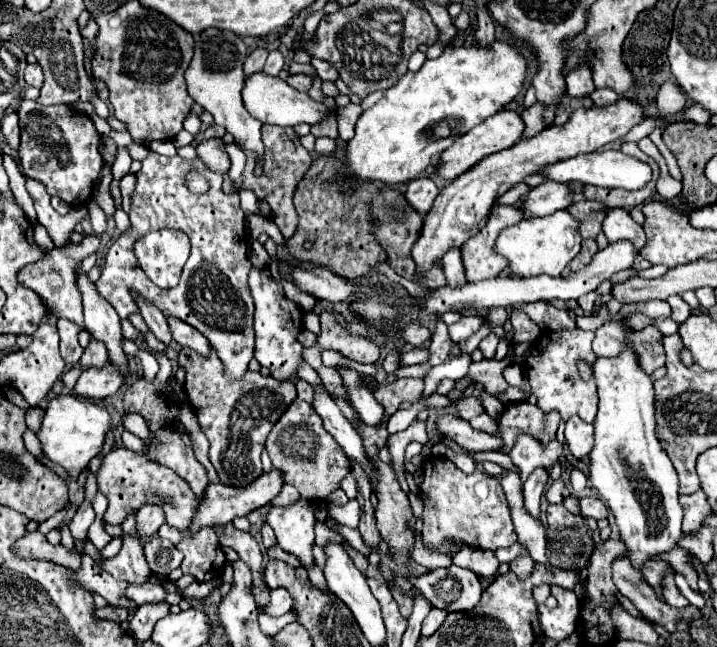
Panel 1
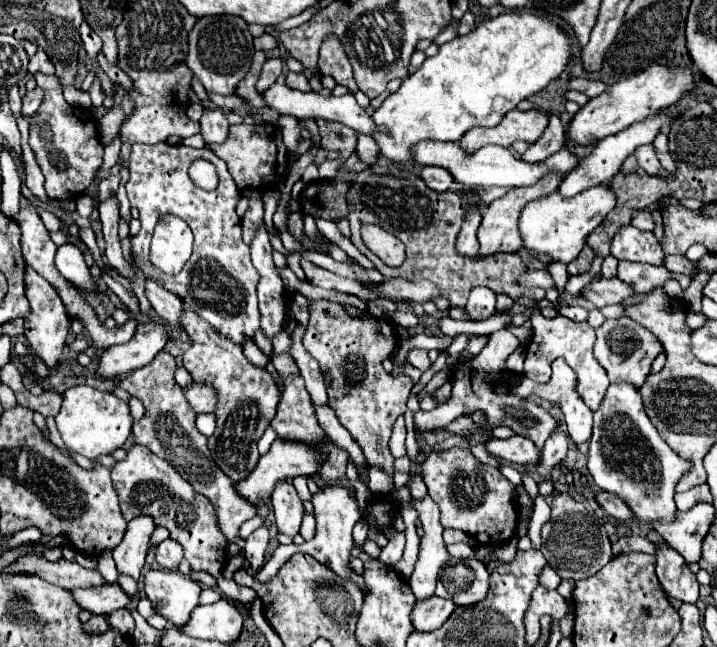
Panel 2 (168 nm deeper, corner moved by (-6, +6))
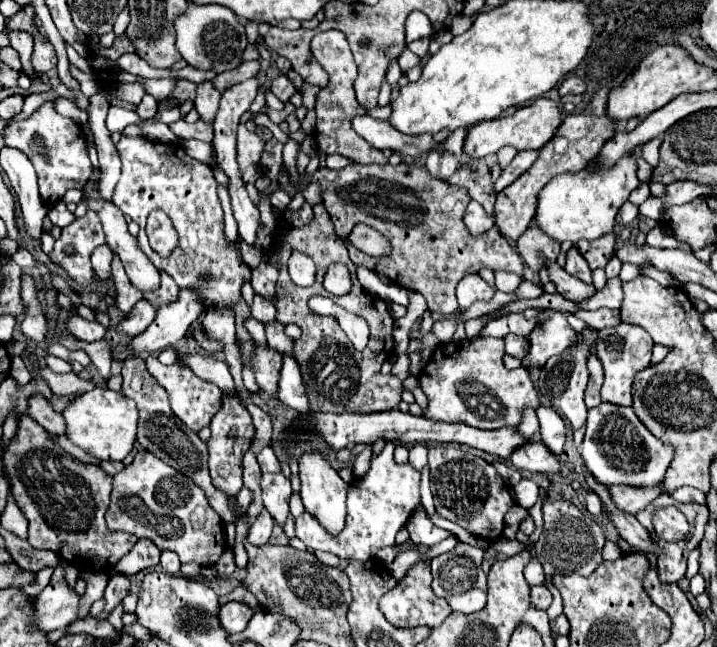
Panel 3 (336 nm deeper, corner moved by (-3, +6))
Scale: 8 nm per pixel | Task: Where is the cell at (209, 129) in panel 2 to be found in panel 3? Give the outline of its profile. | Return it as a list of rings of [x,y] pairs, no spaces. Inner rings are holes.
[[[201,82],[197,84],[197,98],[195,98],[195,110],[199,112],[199,118],[205,124],[213,124],[217,110],[219,110],[219,100],[221,94],[213,88],[211,82]]]

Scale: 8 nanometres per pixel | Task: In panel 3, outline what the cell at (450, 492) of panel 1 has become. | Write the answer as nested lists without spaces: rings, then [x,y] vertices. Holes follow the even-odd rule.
[[[451,446],[429,448],[429,470],[431,470],[431,490],[435,498],[435,510],[439,516],[459,524],[469,534],[499,540],[505,528],[505,514],[515,504],[505,480],[497,470],[473,454],[465,454]]]

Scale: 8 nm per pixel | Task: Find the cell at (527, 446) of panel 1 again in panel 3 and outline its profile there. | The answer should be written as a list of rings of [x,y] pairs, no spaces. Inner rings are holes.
[[[501,338],[441,344],[419,374],[419,386],[429,400],[423,416],[431,420],[463,422],[467,426],[483,430],[519,426],[525,406],[539,406],[539,396],[529,378],[529,372],[523,368],[507,370],[503,364],[503,356],[505,342]],[[459,386],[463,386],[465,400],[459,394]],[[477,400],[481,402],[481,408],[477,406]]]

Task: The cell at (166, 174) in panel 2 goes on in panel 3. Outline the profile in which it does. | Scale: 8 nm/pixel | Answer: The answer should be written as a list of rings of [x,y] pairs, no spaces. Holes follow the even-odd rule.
[[[121,136],[121,142],[117,144],[117,150],[119,150],[119,156],[121,156],[121,162],[123,162],[123,172],[121,172],[119,184],[115,186],[115,198],[113,198],[113,204],[119,206],[119,208],[123,210],[123,214],[129,214],[129,216],[139,224],[139,236],[137,236],[139,248],[141,248],[141,250],[145,252],[145,256],[155,264],[155,268],[161,270],[161,272],[167,272],[167,274],[175,280],[177,286],[181,286],[181,288],[191,288],[191,290],[195,290],[195,292],[201,296],[201,300],[203,300],[203,314],[201,314],[201,318],[203,318],[209,310],[223,310],[223,308],[229,308],[231,312],[235,312],[235,306],[237,306],[237,302],[241,300],[241,288],[243,288],[243,284],[245,284],[245,282],[251,282],[251,268],[249,268],[247,264],[241,262],[239,252],[237,252],[237,248],[235,248],[235,242],[229,242],[229,240],[225,238],[225,232],[223,232],[223,208],[221,208],[221,202],[219,202],[219,196],[217,196],[217,186],[219,186],[219,184],[217,184],[217,180],[215,180],[215,176],[213,176],[213,168],[211,168],[209,164],[205,164],[205,162],[199,162],[199,160],[187,156],[185,150],[183,150],[179,144],[165,144],[165,142],[149,140],[149,138],[143,138],[143,136],[141,136],[141,138]],[[157,208],[159,208],[159,210],[165,210],[165,214],[173,220],[175,230],[179,230],[179,246],[173,250],[171,258],[159,258],[159,256],[151,250],[149,240],[147,240],[147,234],[145,234],[145,220],[147,220],[147,214],[149,214],[151,210],[157,210]]]

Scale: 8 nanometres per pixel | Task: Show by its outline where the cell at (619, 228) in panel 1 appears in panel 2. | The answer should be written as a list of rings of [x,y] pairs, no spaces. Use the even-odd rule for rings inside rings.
[[[632,224],[622,226],[612,240],[612,256],[618,260],[642,262],[652,266],[664,266],[664,252],[652,232],[634,228]]]

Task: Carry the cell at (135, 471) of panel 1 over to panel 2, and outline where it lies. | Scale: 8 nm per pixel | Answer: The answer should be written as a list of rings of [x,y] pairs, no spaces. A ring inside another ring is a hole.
[[[134,444],[128,450],[126,460],[118,462],[112,468],[112,482],[118,492],[120,510],[126,522],[142,514],[150,516],[156,526],[168,528],[170,538],[184,548],[184,558],[190,562],[192,570],[204,570],[218,580],[218,588],[226,598],[236,600],[244,606],[256,600],[256,592],[252,588],[238,586],[234,580],[226,580],[222,576],[228,542],[218,528],[214,506],[210,506],[210,502],[206,502],[206,498],[198,494],[168,462],[152,454],[146,446]]]

